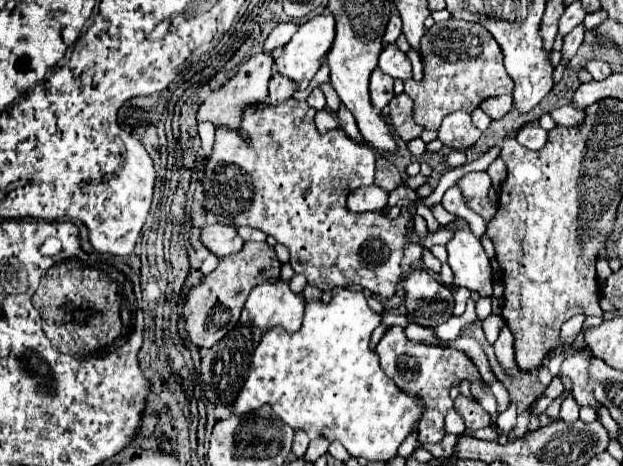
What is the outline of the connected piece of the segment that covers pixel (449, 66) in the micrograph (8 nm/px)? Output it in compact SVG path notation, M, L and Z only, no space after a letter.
M449 19L435 23L421 39L423 81L405 81L405 93L415 101L415 123L437 131L443 117L453 111L471 113L487 97L513 91L513 81L503 67L503 53L483 25Z

